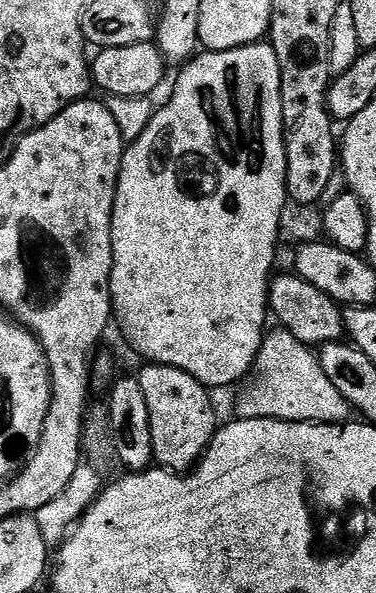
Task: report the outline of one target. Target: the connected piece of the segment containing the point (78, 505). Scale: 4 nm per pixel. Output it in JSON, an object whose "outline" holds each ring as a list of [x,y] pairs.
{"outline":[[[98,411],[95,417],[93,414],[92,420],[87,424],[84,434],[84,449],[89,460],[90,457],[94,460],[94,465],[83,463],[76,471],[76,475],[72,475],[72,479],[69,481],[68,487],[64,487],[63,493],[56,495],[56,499],[52,499],[52,503],[40,507],[40,511],[33,514],[36,523],[39,524],[40,531],[43,532],[46,544],[50,547],[61,546],[71,532],[72,526],[86,514],[90,504],[94,502],[95,497],[104,488],[102,469],[108,468],[114,461],[114,448],[110,442],[110,432],[106,426],[105,412]]]}

